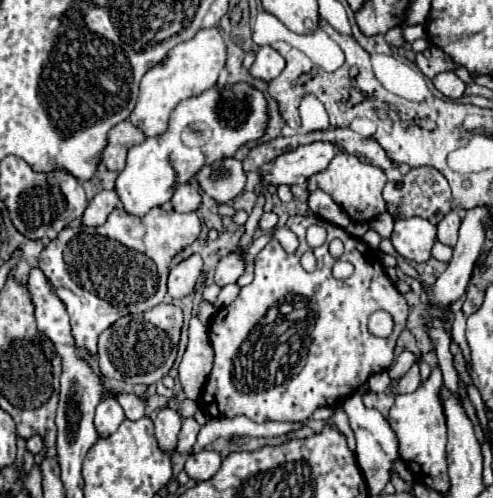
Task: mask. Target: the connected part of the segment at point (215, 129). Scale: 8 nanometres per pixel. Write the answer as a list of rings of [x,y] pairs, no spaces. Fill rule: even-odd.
[[[249,83],[211,87],[197,97],[181,101],[171,113],[165,133],[147,137],[127,153],[127,165],[117,177],[115,191],[131,215],[145,215],[149,209],[171,201],[175,189],[191,183],[201,167],[235,157],[237,149],[265,135],[269,107],[259,89]]]

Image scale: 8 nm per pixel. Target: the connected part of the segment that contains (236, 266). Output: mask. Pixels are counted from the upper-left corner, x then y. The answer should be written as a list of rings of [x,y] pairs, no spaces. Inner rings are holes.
[[[245,251],[241,255],[237,253],[229,253],[225,255],[219,265],[217,265],[217,271],[215,271],[215,283],[217,285],[229,285],[229,283],[235,283],[243,273],[245,273]]]

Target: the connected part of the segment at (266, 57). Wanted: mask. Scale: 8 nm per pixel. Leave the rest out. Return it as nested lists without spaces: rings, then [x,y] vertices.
[[[265,45],[265,47],[261,47],[261,49],[257,51],[257,59],[255,59],[255,63],[251,65],[249,73],[251,73],[253,77],[259,77],[259,79],[263,79],[263,81],[269,83],[269,81],[273,81],[275,77],[279,77],[283,69],[285,69],[285,59],[283,59],[273,47]]]

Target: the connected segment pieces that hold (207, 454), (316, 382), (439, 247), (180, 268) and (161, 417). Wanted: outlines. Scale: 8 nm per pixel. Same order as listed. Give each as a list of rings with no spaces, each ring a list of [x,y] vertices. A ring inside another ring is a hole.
[[[201,451],[197,455],[191,455],[185,463],[185,471],[195,481],[209,481],[221,467],[223,457],[217,451]]]
[[[295,215],[295,217],[289,217],[289,221],[287,221],[287,227],[297,235],[297,239],[299,239],[299,247],[297,247],[297,251],[295,253],[287,253],[283,247],[281,247],[281,243],[273,237],[267,245],[265,245],[265,249],[255,257],[255,279],[253,279],[253,283],[249,283],[247,287],[243,287],[241,289],[241,293],[239,293],[239,297],[231,303],[231,305],[227,305],[227,307],[223,307],[213,319],[211,319],[211,325],[209,325],[209,339],[211,339],[211,345],[213,345],[213,349],[215,349],[215,363],[213,363],[213,371],[211,371],[211,375],[209,375],[209,379],[207,379],[207,383],[205,383],[205,389],[203,389],[203,395],[201,395],[201,399],[199,399],[199,407],[205,411],[205,413],[209,413],[211,417],[235,417],[235,415],[245,415],[245,417],[249,417],[251,421],[255,421],[255,423],[263,423],[263,421],[303,421],[303,419],[307,419],[307,417],[311,417],[311,413],[317,409],[317,407],[327,407],[327,405],[335,405],[335,403],[339,403],[341,399],[345,399],[345,397],[349,397],[351,393],[355,393],[373,373],[381,373],[381,371],[387,371],[389,367],[391,367],[391,363],[393,363],[393,349],[395,349],[395,341],[397,341],[397,337],[399,337],[399,333],[403,331],[403,327],[405,327],[405,321],[407,321],[407,301],[405,301],[405,297],[397,291],[397,287],[393,285],[393,281],[387,277],[387,273],[385,273],[385,267],[383,267],[383,263],[379,261],[379,257],[377,257],[377,253],[373,251],[373,249],[369,249],[361,239],[355,239],[355,237],[351,237],[351,235],[347,235],[345,233],[345,229],[341,229],[341,227],[335,227],[333,223],[329,223],[329,221],[323,221],[323,219],[319,219],[317,215],[307,215],[307,217],[303,217],[303,215]],[[311,223],[317,223],[317,225],[323,225],[325,229],[327,229],[327,241],[325,241],[325,245],[321,245],[321,247],[317,247],[317,249],[313,249],[313,253],[315,253],[315,257],[317,257],[317,269],[313,271],[313,273],[307,273],[303,267],[301,267],[301,263],[299,263],[299,257],[303,255],[303,251],[311,251],[311,247],[307,245],[307,241],[305,241],[305,231],[307,231],[307,227],[311,225]],[[333,239],[341,239],[343,241],[343,245],[345,245],[345,251],[343,251],[343,255],[341,255],[341,259],[343,261],[351,261],[353,263],[353,267],[355,267],[355,271],[353,271],[353,275],[349,277],[349,279],[343,279],[343,281],[339,281],[339,279],[335,279],[333,275],[331,275],[331,267],[333,267],[333,263],[335,263],[335,259],[331,257],[331,253],[329,253],[329,241],[333,241]],[[377,309],[385,309],[387,313],[391,313],[391,317],[393,317],[393,321],[395,321],[395,329],[393,329],[393,333],[391,333],[391,337],[387,337],[387,339],[379,339],[379,337],[373,337],[373,335],[369,335],[369,331],[367,331],[367,319],[369,319],[369,315],[373,313],[373,311],[377,311]],[[289,323],[307,323],[307,339],[309,339],[309,343],[305,345],[307,349],[309,349],[309,345],[311,345],[311,349],[307,351],[307,357],[303,355],[305,351],[301,351],[299,349],[299,357],[277,357],[277,359],[273,359],[273,351],[271,351],[271,347],[303,347],[301,343],[299,345],[295,345],[295,341],[293,339],[289,339],[289,335],[285,335],[283,337],[283,333],[289,333]]]
[[[437,241],[437,243],[433,245],[433,257],[435,257],[437,261],[443,261],[443,263],[449,263],[449,261],[451,261],[451,257],[453,257],[453,249]]]
[[[191,255],[189,259],[175,265],[169,273],[169,295],[173,299],[191,295],[201,271],[203,271],[203,259],[199,255]]]
[[[165,407],[155,417],[155,437],[163,453],[175,453],[181,431],[181,417],[171,407]]]

